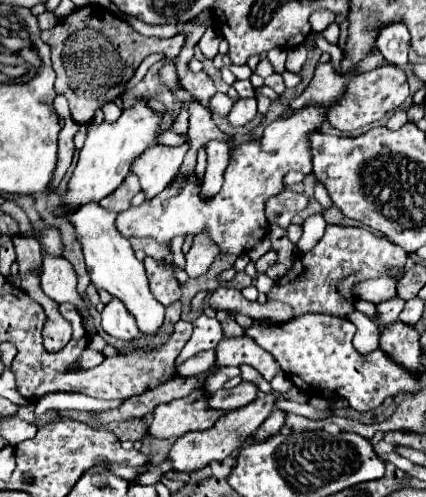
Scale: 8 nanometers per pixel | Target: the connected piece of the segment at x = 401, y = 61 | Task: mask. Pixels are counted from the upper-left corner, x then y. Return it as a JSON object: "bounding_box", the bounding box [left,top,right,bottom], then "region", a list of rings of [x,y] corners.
{"bounding_box":[376,22,410,68],"region":[[[390,22],[390,24],[380,26],[376,46],[388,62],[392,62],[400,68],[408,66],[410,34],[408,34],[408,28],[404,28],[404,22]]]}

